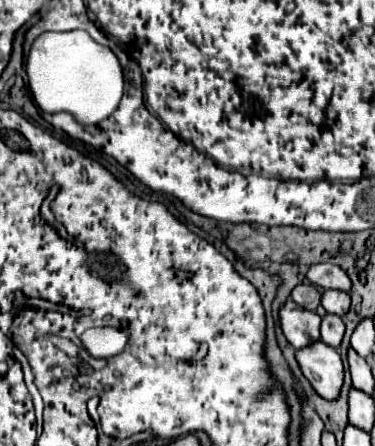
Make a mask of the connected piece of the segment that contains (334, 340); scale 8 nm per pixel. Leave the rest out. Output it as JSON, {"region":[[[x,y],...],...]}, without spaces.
{"region":[[[327,313],[323,317],[323,323],[321,323],[321,341],[327,343],[329,347],[337,349],[343,341],[343,335],[345,335],[345,325],[343,325],[341,317]]]}

